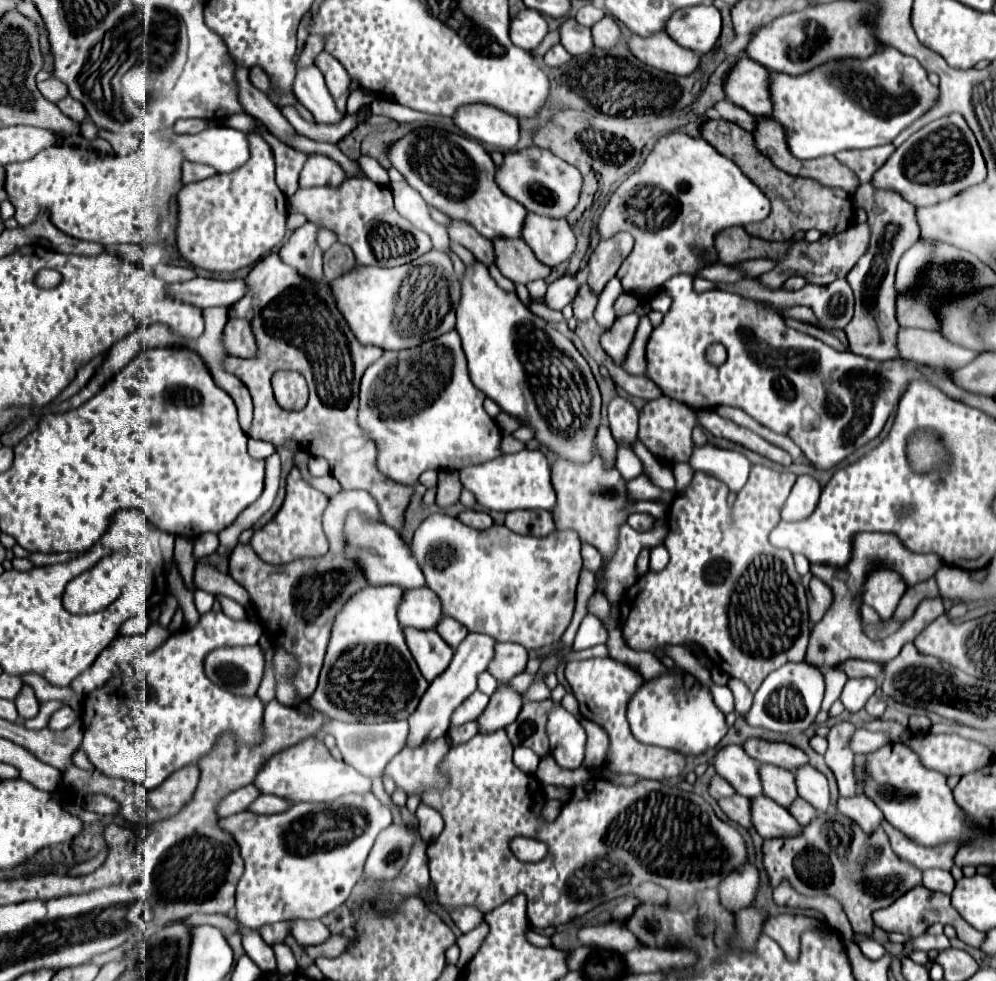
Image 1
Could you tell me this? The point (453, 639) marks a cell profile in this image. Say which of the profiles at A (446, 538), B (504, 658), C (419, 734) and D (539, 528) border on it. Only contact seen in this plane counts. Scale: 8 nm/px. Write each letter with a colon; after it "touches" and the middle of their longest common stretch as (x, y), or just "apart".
A: touches (458, 621)
B: apart
C: touches (461, 640)
D: apart

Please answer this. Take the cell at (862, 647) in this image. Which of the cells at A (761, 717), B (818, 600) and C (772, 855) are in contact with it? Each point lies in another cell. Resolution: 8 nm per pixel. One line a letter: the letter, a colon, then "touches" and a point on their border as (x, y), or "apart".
A: touches (812, 665)
B: touches (832, 596)
C: apart

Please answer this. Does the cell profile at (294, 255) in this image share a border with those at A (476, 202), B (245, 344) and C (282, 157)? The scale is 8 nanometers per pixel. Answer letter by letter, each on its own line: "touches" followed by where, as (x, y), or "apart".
A: apart
B: apart
C: apart

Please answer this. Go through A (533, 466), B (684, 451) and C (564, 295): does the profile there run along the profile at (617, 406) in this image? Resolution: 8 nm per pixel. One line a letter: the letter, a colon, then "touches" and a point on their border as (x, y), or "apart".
A: apart
B: touches (638, 424)
C: apart

